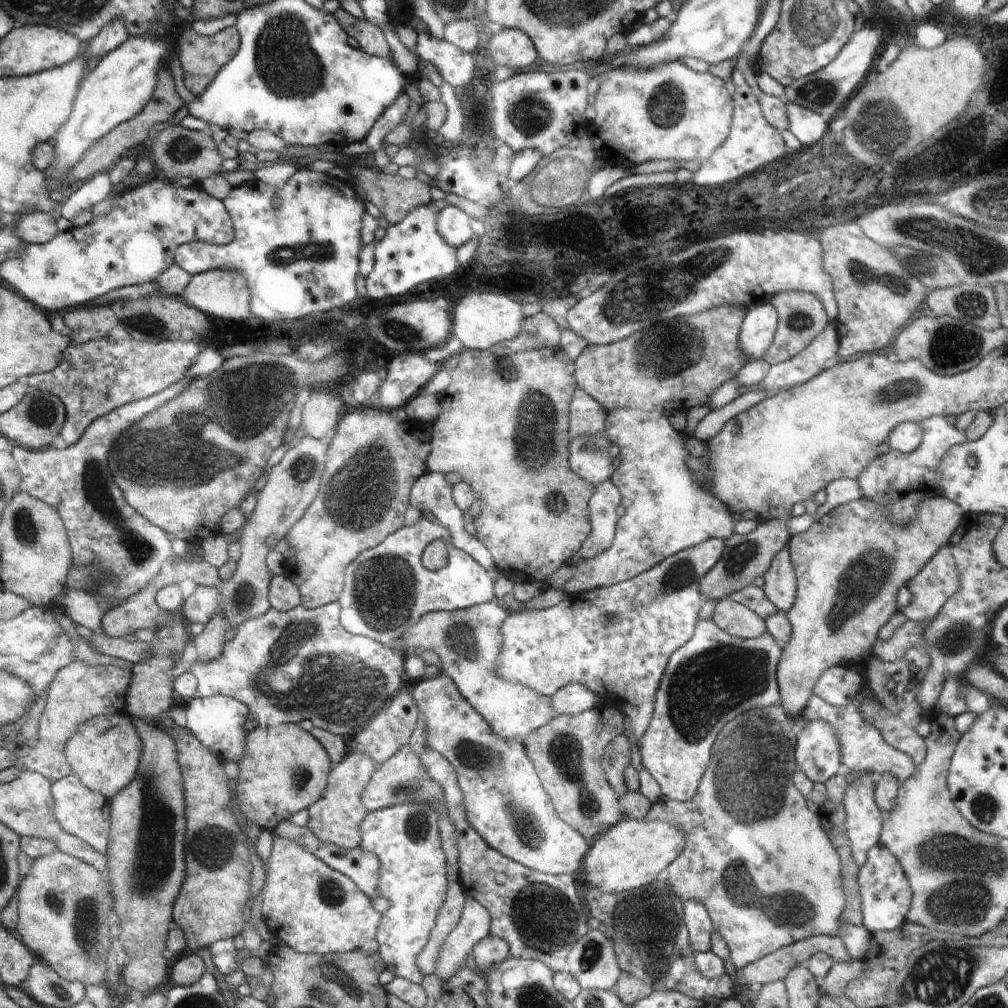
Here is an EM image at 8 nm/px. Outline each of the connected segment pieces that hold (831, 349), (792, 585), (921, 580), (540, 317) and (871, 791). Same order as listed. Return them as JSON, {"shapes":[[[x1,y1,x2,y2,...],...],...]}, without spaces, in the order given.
{"shapes":[[[829,324,802,353,796,354,790,360,769,365,768,374,755,388,774,392,780,388,788,389,804,384,828,368,831,363,838,361,838,349,836,328]],[[787,544,774,556,770,568,764,574,763,586,766,597,782,612,792,610,796,604,799,578,796,578,795,566,791,562]],[[949,543,941,546,938,552,930,559,930,562,906,584,906,588,912,592,912,602,902,609,904,616,908,621,914,621,918,624,930,624,937,616,940,609,950,596,954,596,956,592,960,592,960,578,958,578,958,570,956,570,956,562,951,552]],[[542,311,527,317,522,324,520,334,502,344,518,352,542,349,543,347,559,347,560,332,558,324,552,317]],[[877,772,862,773,858,780,849,784,843,798,851,851,860,866,867,861,870,850,879,844,883,833,883,814,875,802,879,777]]]}

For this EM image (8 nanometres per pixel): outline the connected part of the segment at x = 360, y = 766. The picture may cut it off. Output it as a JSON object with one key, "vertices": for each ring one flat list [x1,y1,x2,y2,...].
{"vertices":[[350,751,338,764,333,765,332,772,328,777,327,792,308,809,310,822,308,828,320,836,324,842,334,843,338,848,352,849,362,844,361,826,364,817,367,816,367,807,362,800,363,790,370,784,374,776,375,760,368,758,366,754,358,751]]}

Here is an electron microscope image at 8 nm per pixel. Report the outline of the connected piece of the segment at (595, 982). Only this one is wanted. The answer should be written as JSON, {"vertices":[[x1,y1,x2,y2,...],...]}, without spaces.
{"vertices":[[599,929,588,930,567,957,566,970,576,978,581,990,614,990,622,970,616,964,617,956,608,942,608,938]]}

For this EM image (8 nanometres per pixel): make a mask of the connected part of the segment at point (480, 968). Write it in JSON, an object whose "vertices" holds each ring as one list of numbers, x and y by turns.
{"vertices":[[492,934,480,940,471,952,476,964,476,972,485,978,485,975,490,972,490,966,500,964,506,956,509,956,509,948,504,938,498,938]]}

